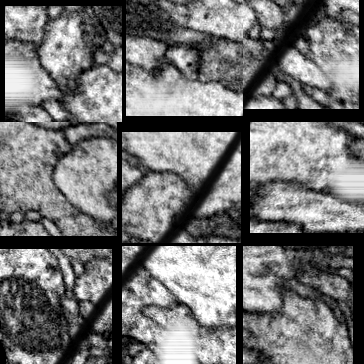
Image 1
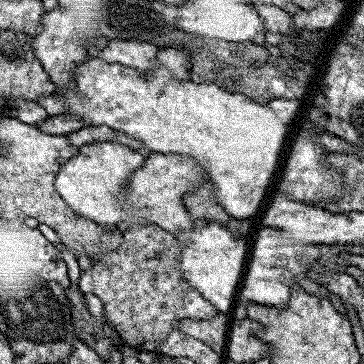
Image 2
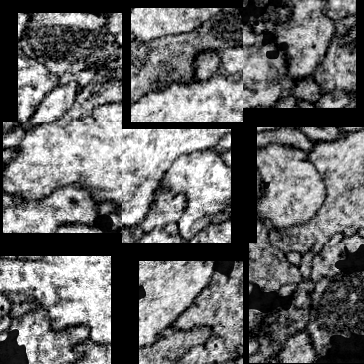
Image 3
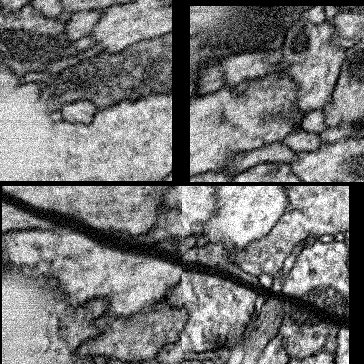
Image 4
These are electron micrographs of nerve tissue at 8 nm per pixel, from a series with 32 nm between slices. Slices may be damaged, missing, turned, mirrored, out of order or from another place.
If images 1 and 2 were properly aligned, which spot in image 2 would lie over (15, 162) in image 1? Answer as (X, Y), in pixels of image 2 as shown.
(16, 170)

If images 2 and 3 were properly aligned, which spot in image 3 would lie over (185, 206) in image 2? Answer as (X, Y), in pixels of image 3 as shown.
(187, 206)

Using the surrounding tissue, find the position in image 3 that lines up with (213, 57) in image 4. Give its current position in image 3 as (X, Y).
(209, 50)

